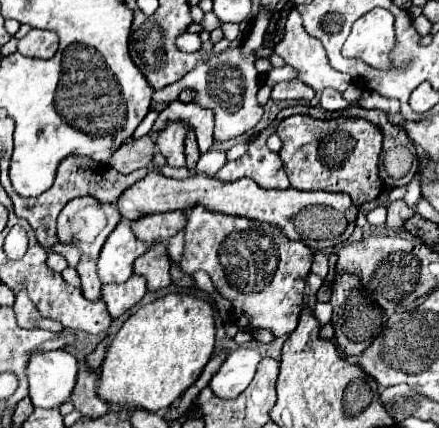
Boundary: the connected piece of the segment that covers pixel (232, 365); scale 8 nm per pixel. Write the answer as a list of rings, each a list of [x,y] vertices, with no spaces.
[[[238,348],[230,352],[226,362],[210,380],[210,388],[220,398],[238,396],[254,378],[254,372],[262,360],[262,354],[256,348]]]

